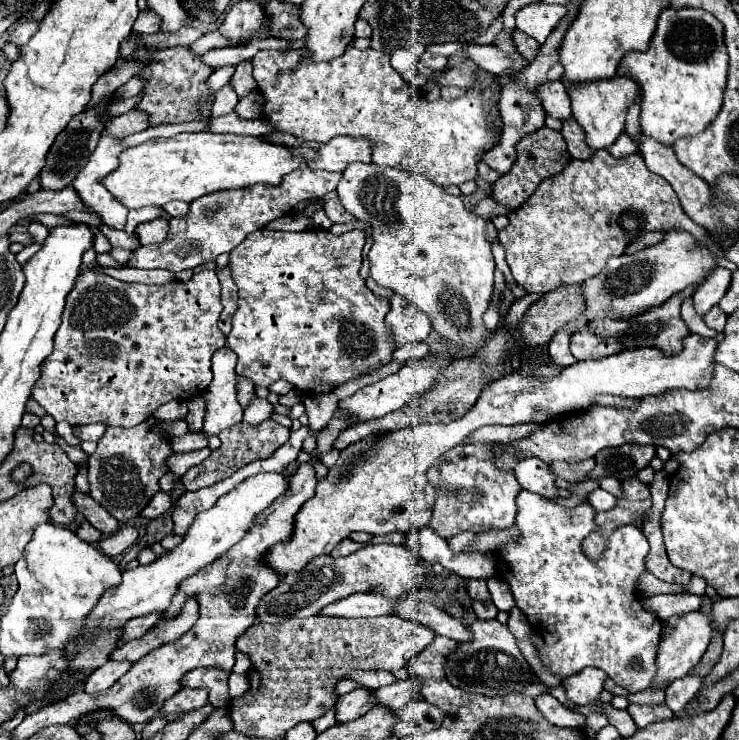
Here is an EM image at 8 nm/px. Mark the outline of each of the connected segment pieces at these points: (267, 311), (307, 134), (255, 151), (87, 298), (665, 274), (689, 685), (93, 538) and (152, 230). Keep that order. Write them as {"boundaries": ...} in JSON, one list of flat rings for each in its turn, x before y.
{"boundaries":[[[310,228,310,230,302,230,302,232,276,232,276,230,256,230,252,234,248,234,244,238,244,242,240,242,232,252,230,252,230,262,228,268,232,272,234,282,238,284,238,310,234,314,232,320,232,332,228,334,228,346,238,354,238,364,236,364,236,374,240,376,248,376,256,386,264,386,268,388,272,382,284,378,290,384,294,384,294,388,298,388,304,394,328,394,332,390,336,390,338,386,366,376,374,370,380,370,382,366,386,366,392,360,394,354,394,342,392,342,392,332,384,322,384,316,388,314,388,300,382,296,376,296,366,282,360,276,360,266,362,266,362,248,366,242,366,232,364,230,352,230,340,236,334,236,328,230,320,230,320,228]],[[350,46,344,56,326,62,300,62,302,50,262,50,252,58,254,80,258,92,266,98,264,116,278,130,288,132,304,142,328,142,336,136,364,136,374,142,372,164,390,166,396,170,418,172,428,180,448,186,474,180,478,154,486,152,498,142,488,120,488,106,480,90,468,90,456,100,428,102,424,94,406,84,406,80,390,66,390,54,378,50,358,50]],[[198,132,198,134,176,134,174,138,154,138,136,148,126,148,120,152,120,164,114,172,110,172,102,184,106,190,128,210,138,210,144,206,164,206,170,200,184,200,192,202,204,194,226,190,226,188,246,188,252,184,280,184,282,176,298,168,296,156,278,144,264,142,262,138,252,136,236,136,236,134,212,134,212,132]],[[202,270,198,274,192,276,192,280,188,282,168,282,164,286,146,286,146,284,128,284,128,282,120,282,114,280,106,274,100,272,82,272,76,282,74,288,70,290,70,294,66,296,66,308,62,312,62,324,54,336,54,352,48,356,48,360,44,360,42,364,42,376,36,382,34,390,32,390,32,398,56,420,66,420,72,426,80,426,80,424,92,424,92,422,102,422,106,426,122,426,122,428,132,428,144,420,148,420,148,416,162,404,170,402,170,400,188,400,192,396,184,396,184,394,202,394,204,388,208,388,208,384,212,382,212,370,210,370,210,360,212,354,216,350,220,350,226,344,226,336,218,330,218,316,222,312,222,304,220,304,220,280,216,276,214,270]],[[670,230,656,246,644,248,636,254,622,254,618,258,612,258,600,274,584,282,584,320,592,322,596,318,602,318,604,310,612,310,622,318,642,314,648,308,664,304,672,294,694,286,706,276,708,270,716,266,718,258,710,248,696,242,686,230]],[[684,676,680,680,674,680,666,688,666,702,664,704,668,704,668,708,672,712,682,710,690,702,690,698,698,692,700,684,702,684,700,676]],[[84,520,84,522,82,522,78,528,76,528,76,536,92,544,92,542,98,542,102,534,100,534,100,532,98,532,98,530,96,530,96,528,94,528,94,526,88,522,88,520]],[[158,218,158,220,152,220,152,222,138,224,136,226,136,234,138,234,138,240,140,240,142,246,164,242,164,238,168,234,168,220]]]}

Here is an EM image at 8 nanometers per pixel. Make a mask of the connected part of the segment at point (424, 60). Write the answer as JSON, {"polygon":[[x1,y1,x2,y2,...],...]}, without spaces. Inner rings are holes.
{"polygon":[[424,52,420,56,418,64,422,64,422,66,426,66,426,68,430,68,430,70,436,72,436,70,444,70,446,68,446,58,444,56,434,56,430,52]]}

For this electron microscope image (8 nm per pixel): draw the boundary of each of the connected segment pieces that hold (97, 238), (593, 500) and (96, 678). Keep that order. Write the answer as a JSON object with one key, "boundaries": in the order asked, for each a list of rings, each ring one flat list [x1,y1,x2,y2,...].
{"boundaries":[[[91,227,92,233,94,235,94,245,93,248,97,253,108,253,111,251,112,246,110,245,107,238,97,227]],[[596,488,594,492,590,492,588,502,590,502,598,512,600,512,600,510,612,510,614,504,616,504,616,498,614,498,612,494,608,494,606,490]],[[108,660,104,666,100,666,96,672,92,672,92,676,88,676,88,680,84,684,84,692,96,694,96,692,104,692,104,690,112,688,112,684,128,672,128,666,132,666,132,664]]]}

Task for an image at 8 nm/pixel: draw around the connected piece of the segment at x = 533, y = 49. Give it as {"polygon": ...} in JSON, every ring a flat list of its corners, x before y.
{"polygon":[[514,30,514,42,516,42,518,52,520,52,528,62,532,62,534,56,536,56,536,52,538,52,538,48,540,48,540,44,538,44,536,40,532,40,530,36,524,36,522,32,516,32,516,30]]}

